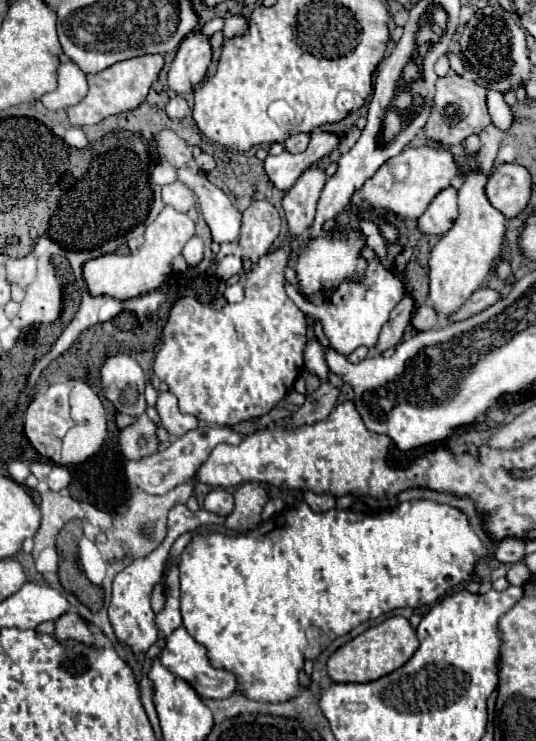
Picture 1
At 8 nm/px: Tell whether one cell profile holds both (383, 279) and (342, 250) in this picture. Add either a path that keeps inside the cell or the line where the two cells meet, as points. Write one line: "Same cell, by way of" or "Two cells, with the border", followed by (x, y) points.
Two cells, with the border (326, 296), (333, 293), (340, 286), (340, 283), (348, 279), (359, 279), (362, 277), (367, 267), (367, 261), (361, 256), (361, 250), (366, 245)

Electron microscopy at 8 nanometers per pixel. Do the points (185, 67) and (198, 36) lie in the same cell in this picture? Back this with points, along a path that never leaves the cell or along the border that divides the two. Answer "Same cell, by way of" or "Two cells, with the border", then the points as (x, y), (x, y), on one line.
Same cell, by way of (181, 65), (183, 54)

